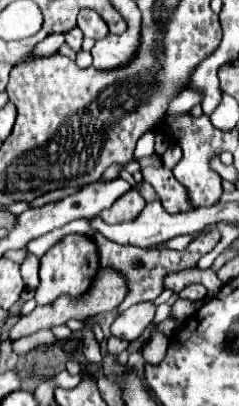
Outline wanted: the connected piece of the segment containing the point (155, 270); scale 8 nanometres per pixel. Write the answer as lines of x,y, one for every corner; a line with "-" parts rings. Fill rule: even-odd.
213,228
209,234
199,236
197,240
193,240
181,252
177,252
177,250
143,250
143,248
135,248
135,246
121,246
121,244
115,244
111,240
105,240
105,236
101,236
99,232
93,236
93,240
95,240
97,248
99,248
101,266
113,266
113,268
121,270
127,276
127,280
129,280
129,294
127,294
127,298
119,306
119,310
123,312
123,310
127,310
133,304
149,302
149,300
157,298
163,292
163,286
161,286
163,276
167,272
171,272
171,270
183,270
183,268
195,266
201,256
205,256
207,252
211,252
219,244
221,232
217,228

